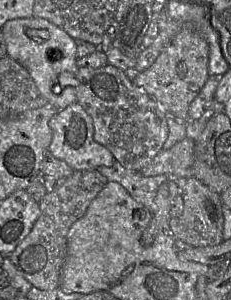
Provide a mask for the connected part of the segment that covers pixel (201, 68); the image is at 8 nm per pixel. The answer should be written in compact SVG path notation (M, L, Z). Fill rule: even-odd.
M184 26L163 48L155 62L145 71L131 75L132 83L153 98L168 115L184 122L188 118L189 105L204 86L208 74L209 45L191 26Z

